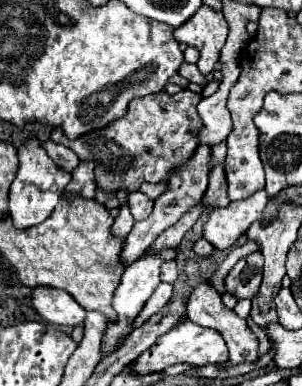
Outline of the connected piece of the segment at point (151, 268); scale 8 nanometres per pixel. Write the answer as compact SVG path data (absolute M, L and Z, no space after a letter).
M164 249L160 253L144 253L142 259L138 259L138 263L132 263L124 271L124 275L120 279L120 285L116 287L114 297L112 297L112 309L116 311L116 321L108 321L108 329L102 335L102 345L100 345L102 359L108 357L110 353L114 353L118 349L118 345L130 335L136 315L142 311L144 303L154 293L156 285L160 285L160 267L158 267L158 263L162 263L162 259L174 259L174 255L176 255L176 249Z

